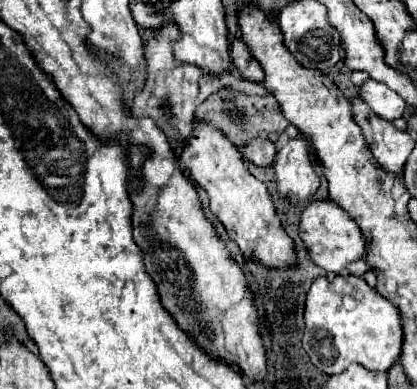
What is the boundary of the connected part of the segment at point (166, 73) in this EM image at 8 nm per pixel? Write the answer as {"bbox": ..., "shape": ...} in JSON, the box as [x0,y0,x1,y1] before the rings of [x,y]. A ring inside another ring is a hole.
{"bbox":[130,24,232,154],"shape":[[[170,24],[170,28],[164,28],[162,32],[156,32],[154,38],[148,38],[146,42],[146,66],[148,66],[148,80],[144,84],[144,90],[136,94],[134,104],[130,108],[130,116],[138,118],[152,118],[156,120],[158,128],[166,134],[174,154],[180,154],[184,144],[188,142],[192,128],[194,128],[194,112],[196,108],[214,92],[218,92],[224,86],[232,84],[230,74],[222,76],[206,76],[204,72],[198,72],[192,64],[176,62],[174,56],[170,56],[170,40],[178,34],[178,28]]]}

